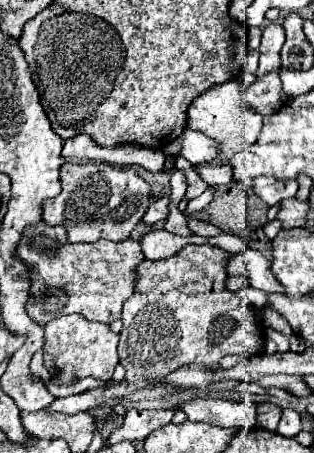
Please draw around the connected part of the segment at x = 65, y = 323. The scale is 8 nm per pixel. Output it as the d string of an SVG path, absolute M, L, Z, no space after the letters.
M68 314L50 320L46 326L46 346L44 346L44 366L52 374L54 382L68 384L84 376L94 376L100 380L110 380L114 366L118 364L118 334L102 322L86 320L82 314Z

